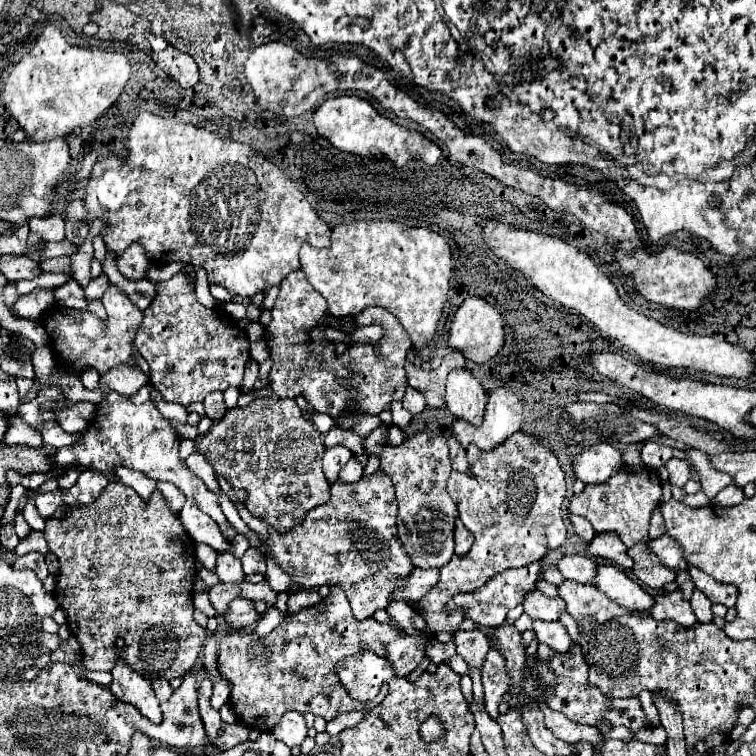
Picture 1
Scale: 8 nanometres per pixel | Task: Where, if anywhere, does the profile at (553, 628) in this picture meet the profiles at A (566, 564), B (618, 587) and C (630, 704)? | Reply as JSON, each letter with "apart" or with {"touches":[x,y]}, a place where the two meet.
{"A":"apart","B":"apart","C":{"touches":[554,649]}}

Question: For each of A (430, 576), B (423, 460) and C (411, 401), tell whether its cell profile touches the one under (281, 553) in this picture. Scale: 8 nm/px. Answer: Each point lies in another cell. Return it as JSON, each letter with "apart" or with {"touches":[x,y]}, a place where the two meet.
{"A":{"touches":[405,585]},"B":{"touches":[396,517]},"C":"apart"}

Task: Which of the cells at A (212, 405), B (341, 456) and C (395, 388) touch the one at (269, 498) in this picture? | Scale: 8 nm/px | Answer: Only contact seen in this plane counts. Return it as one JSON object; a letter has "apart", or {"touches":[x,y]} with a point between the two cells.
{"A":{"touches":[221,417]},"B":{"touches":[322,468]},"C":{"touches":[283,398]}}

